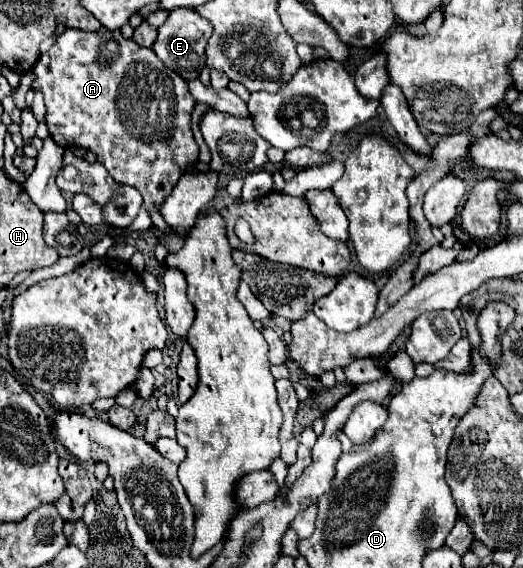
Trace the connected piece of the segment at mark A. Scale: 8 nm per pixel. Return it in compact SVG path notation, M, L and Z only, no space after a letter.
M67 28L59 38L57 42L49 48L49 52L41 54L41 58L37 60L35 68L35 82L33 86L39 86L39 90L43 92L45 96L45 106L47 106L47 114L45 114L45 120L47 120L47 128L49 128L49 134L51 138L63 146L63 148L83 148L83 150L89 150L97 156L97 160L107 168L107 172L119 182L119 184L129 184L133 188L137 188L143 196L143 202L147 206L147 212L151 212L153 208L161 210L167 194L171 194L171 190L175 188L175 184L179 182L179 178L187 172L187 168L197 160L199 156L199 146L195 144L195 138L193 138L193 132L191 132L191 112L195 108L195 100L191 98L191 92L187 90L187 82L183 78L179 78L179 74L175 74L173 70L167 70L167 66L163 66L163 62L159 62L157 54L153 54L151 48L139 48L133 40L127 40L121 36L119 30L97 30L97 32L83 32L83 30L75 30L75 28Z

